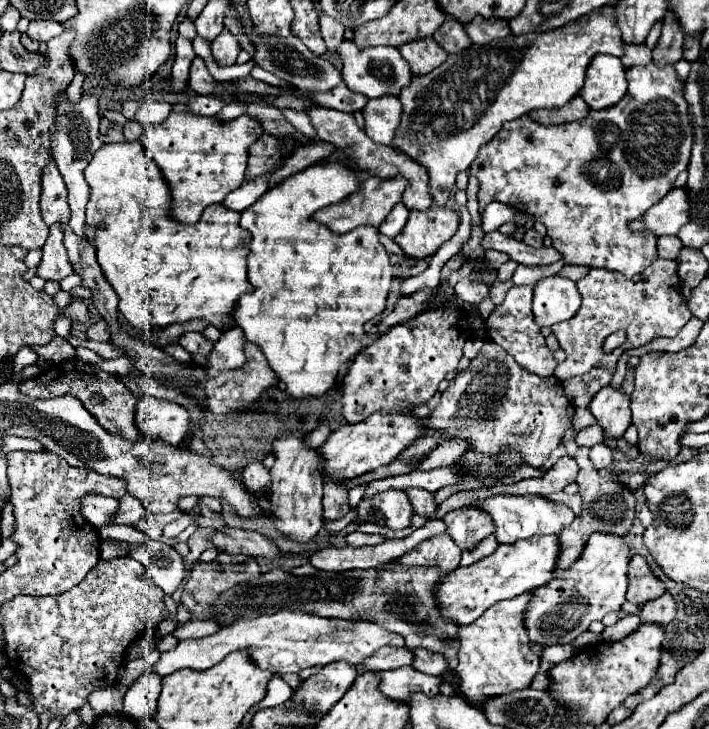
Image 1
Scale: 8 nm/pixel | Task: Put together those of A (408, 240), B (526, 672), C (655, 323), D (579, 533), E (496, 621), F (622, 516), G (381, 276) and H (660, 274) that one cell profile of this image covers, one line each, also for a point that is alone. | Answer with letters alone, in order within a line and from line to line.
A
B E
C H
D F
G

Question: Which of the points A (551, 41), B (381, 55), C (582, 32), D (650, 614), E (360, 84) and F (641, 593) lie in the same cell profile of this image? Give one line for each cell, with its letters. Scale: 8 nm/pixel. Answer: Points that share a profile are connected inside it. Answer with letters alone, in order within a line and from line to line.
A C
B E
D
F

